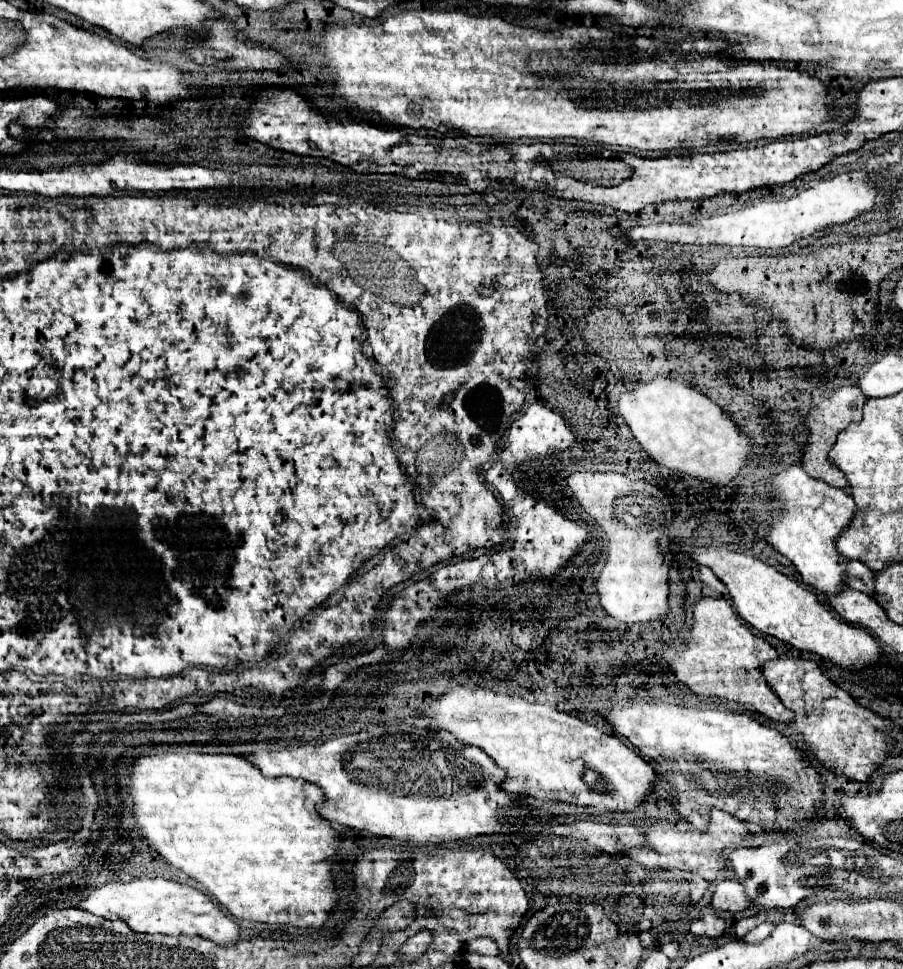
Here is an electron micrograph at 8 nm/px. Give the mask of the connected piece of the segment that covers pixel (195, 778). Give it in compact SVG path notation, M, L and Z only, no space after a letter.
M164 752L132 758L126 792L132 798L136 828L150 848L170 866L200 882L232 916L320 928L336 906L330 862L340 834L318 814L316 804L324 796L314 784L294 778L266 778L250 762L234 754Z

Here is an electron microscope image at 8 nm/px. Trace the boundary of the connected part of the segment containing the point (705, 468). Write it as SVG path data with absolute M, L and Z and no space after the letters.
M656 376L650 382L638 380L632 392L622 394L620 414L632 436L654 462L708 480L710 484L728 484L748 460L750 442L722 408L692 386L668 376Z

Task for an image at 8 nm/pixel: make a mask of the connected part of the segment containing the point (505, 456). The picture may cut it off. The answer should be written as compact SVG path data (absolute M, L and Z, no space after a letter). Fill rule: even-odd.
M528 404L526 412L516 418L512 422L512 426L508 428L508 436L503 443L502 454L500 454L500 462L502 464L520 464L524 458L534 458L534 456L542 456L542 454L552 454L552 452L562 452L568 446L572 446L574 436L568 430L568 426L564 424L562 416L540 406L540 404Z

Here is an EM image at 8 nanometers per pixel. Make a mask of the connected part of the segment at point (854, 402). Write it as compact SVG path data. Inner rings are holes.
M842 386L842 388L838 388L830 398L822 400L822 404L818 404L816 408L812 408L812 410L804 416L804 424L806 424L806 430L808 430L808 444L804 446L802 466L804 466L804 470L806 470L812 478L824 480L824 482L828 482L828 484L834 486L834 488L846 488L846 486L848 486L848 480L844 478L844 474L842 474L836 466L828 464L828 450L830 450L832 444L836 442L838 432L842 432L848 424L862 420L864 402L866 402L866 398L864 398L864 394L862 394L856 386Z

